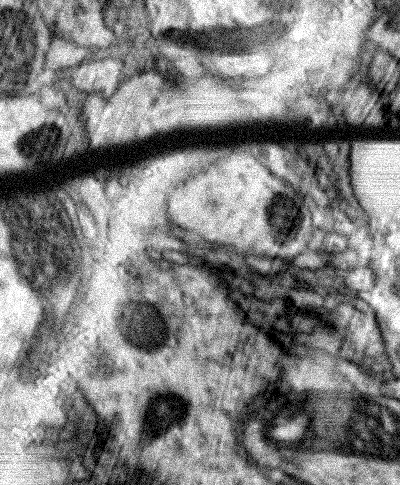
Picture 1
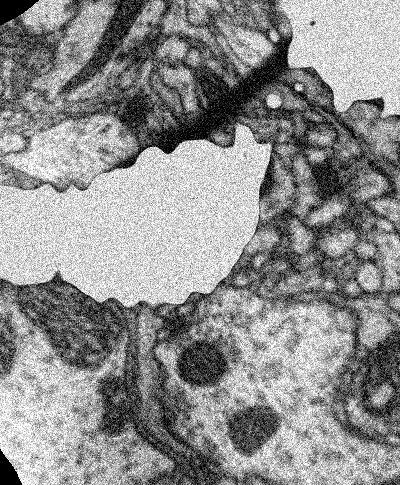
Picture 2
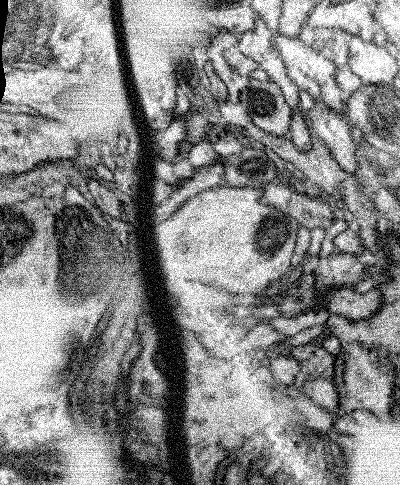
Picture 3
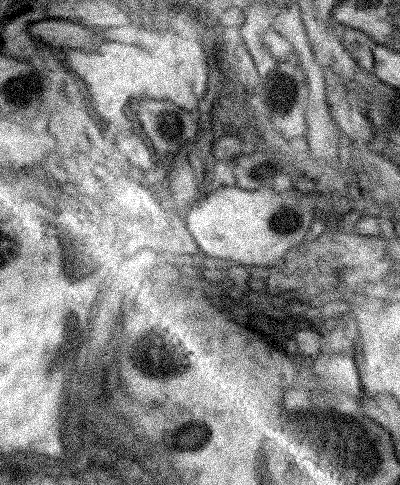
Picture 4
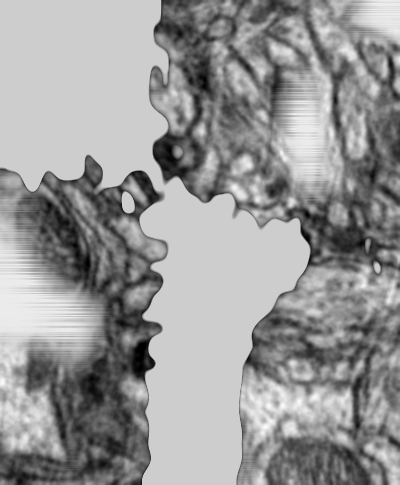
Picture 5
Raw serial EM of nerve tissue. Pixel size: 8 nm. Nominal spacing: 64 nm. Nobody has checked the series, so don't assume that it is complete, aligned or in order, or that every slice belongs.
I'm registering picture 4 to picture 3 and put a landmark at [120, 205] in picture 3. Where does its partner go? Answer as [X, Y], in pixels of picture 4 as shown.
[94, 179]

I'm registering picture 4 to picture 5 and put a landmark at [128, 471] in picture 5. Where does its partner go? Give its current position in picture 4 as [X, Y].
[136, 476]

